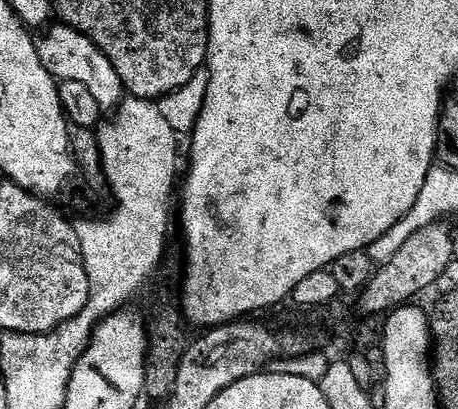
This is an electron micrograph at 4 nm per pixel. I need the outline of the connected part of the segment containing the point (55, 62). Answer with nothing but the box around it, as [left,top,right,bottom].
[37,25,124,112]

